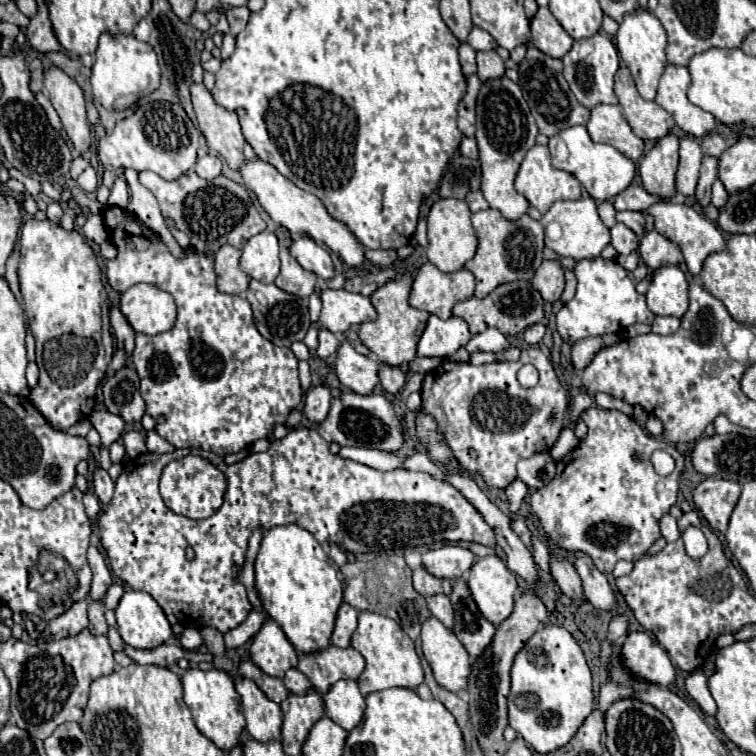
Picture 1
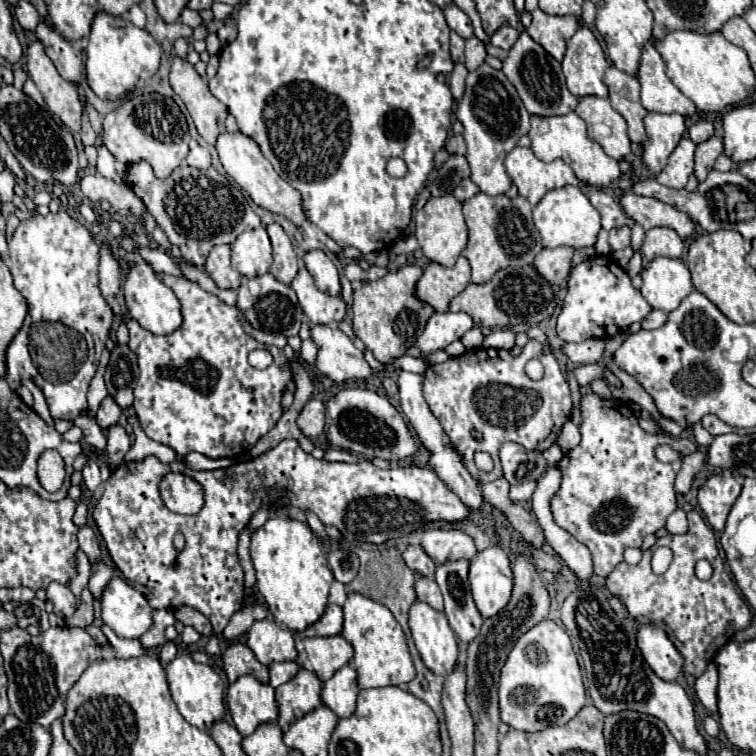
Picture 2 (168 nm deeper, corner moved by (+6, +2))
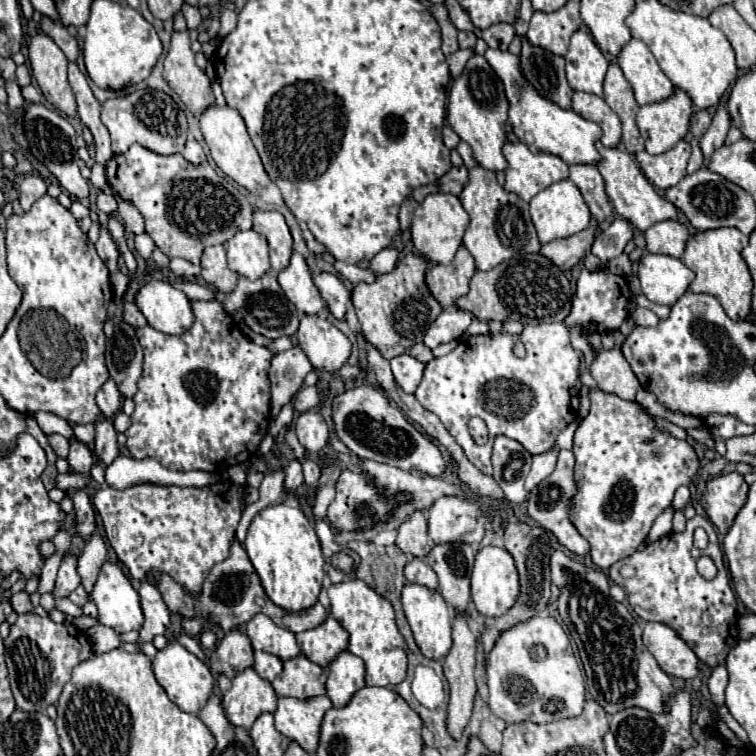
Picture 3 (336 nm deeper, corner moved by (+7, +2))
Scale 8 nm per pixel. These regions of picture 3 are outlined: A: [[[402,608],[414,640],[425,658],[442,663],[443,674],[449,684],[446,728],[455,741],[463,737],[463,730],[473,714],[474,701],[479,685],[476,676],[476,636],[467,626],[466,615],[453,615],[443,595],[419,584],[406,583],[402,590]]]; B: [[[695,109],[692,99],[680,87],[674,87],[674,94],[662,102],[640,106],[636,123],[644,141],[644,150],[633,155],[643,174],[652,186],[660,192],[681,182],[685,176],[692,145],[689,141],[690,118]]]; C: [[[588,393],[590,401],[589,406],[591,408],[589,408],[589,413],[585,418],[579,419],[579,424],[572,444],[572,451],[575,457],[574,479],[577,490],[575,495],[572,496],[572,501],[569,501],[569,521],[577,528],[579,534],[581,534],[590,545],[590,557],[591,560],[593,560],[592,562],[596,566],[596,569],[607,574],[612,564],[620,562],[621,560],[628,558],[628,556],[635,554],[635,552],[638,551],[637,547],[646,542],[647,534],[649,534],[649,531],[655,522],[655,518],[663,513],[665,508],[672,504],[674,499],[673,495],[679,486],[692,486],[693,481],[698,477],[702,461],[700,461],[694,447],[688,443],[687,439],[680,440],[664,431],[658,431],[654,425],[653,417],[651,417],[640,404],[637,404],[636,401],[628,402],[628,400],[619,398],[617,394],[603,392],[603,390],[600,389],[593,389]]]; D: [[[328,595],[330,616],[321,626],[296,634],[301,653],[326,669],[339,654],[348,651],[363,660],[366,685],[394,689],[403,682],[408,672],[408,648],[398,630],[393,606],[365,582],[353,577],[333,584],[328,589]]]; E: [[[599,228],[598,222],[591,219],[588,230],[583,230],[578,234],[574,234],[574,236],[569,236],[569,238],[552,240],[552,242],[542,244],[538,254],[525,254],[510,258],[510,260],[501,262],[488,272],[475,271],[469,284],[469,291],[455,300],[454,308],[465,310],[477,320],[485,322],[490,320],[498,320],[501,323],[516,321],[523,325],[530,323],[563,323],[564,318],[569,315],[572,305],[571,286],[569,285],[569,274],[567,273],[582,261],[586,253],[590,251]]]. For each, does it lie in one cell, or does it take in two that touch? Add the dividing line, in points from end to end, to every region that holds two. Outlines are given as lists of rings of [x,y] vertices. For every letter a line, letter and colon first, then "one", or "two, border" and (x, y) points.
A: two, border (453, 616), (451, 619), (451, 644), (441, 662)
B: two, border (687, 138), (682, 138), (673, 147), (656, 155), (652, 155), (644, 149)
C: one
D: two, border (330, 615), (348, 633), (348, 650)
E: two, border (540, 254), (544, 255), (566, 273)

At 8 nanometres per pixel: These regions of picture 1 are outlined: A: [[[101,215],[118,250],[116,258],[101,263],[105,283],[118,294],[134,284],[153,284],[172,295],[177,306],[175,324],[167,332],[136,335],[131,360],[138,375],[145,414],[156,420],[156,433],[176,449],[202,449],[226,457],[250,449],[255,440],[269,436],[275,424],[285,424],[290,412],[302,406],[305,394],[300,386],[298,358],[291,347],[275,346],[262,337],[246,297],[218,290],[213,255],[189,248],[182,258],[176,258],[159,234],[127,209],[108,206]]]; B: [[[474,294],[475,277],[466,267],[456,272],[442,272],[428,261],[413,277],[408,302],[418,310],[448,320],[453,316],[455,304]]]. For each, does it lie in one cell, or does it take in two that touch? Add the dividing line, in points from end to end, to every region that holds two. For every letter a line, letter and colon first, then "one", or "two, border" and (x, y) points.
A: one
B: one

